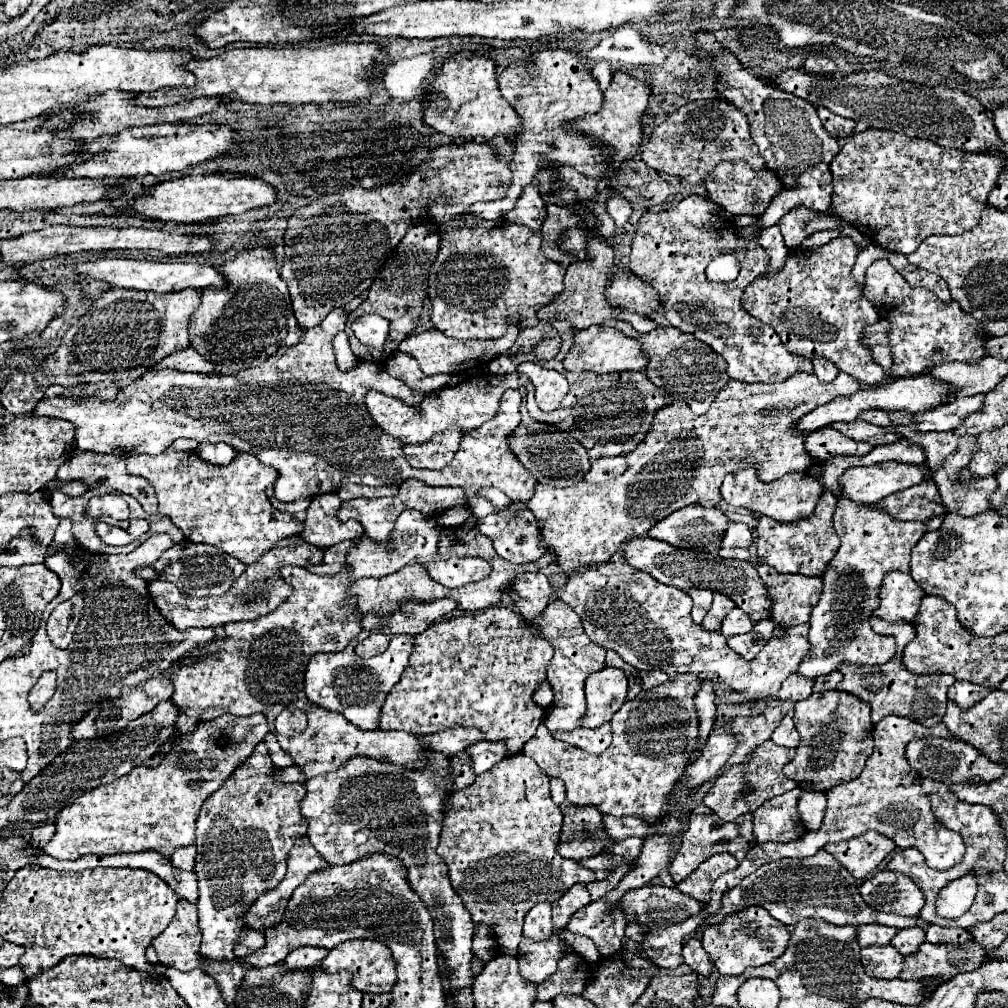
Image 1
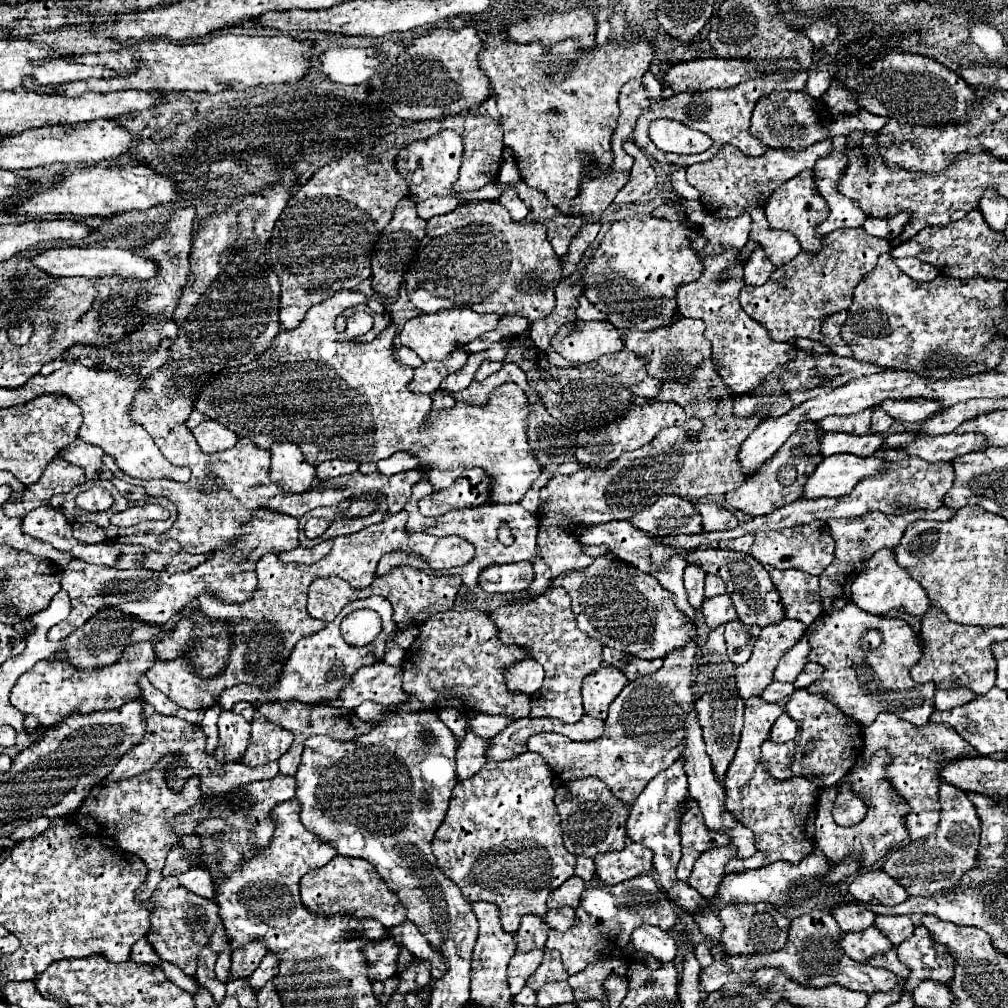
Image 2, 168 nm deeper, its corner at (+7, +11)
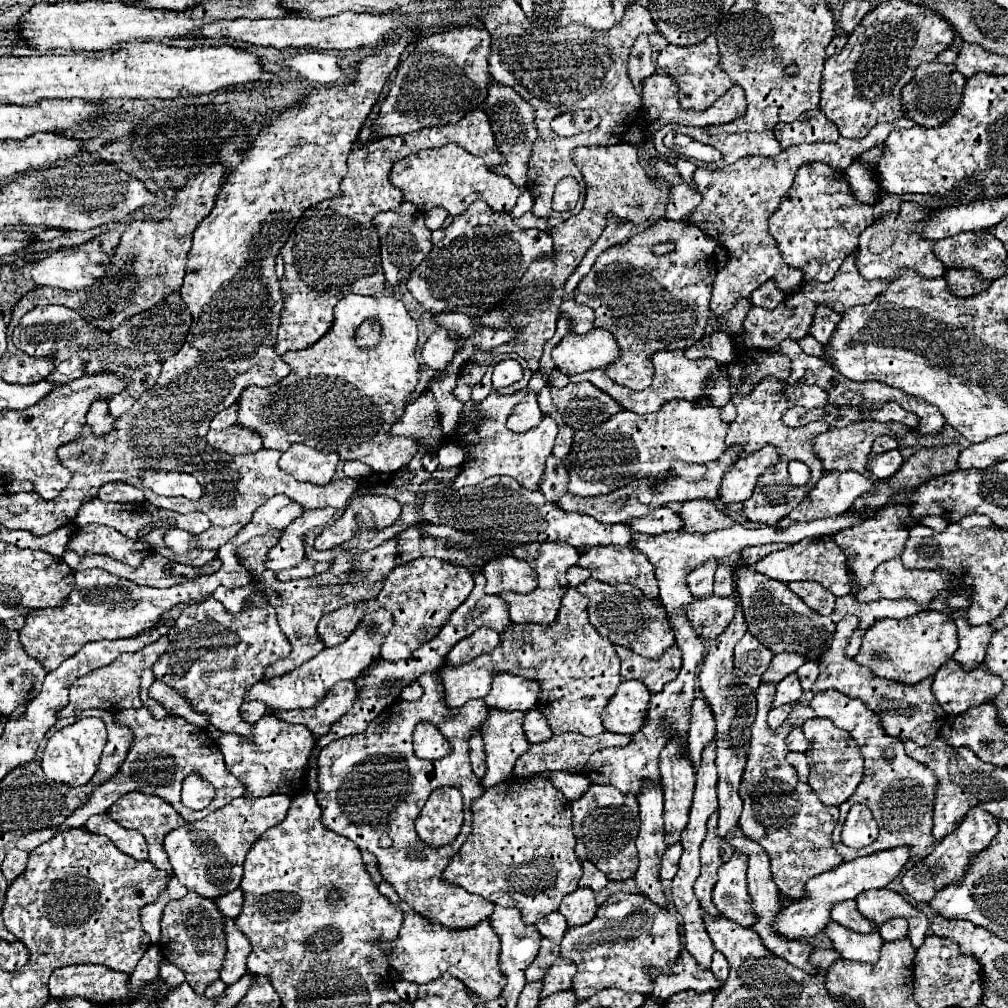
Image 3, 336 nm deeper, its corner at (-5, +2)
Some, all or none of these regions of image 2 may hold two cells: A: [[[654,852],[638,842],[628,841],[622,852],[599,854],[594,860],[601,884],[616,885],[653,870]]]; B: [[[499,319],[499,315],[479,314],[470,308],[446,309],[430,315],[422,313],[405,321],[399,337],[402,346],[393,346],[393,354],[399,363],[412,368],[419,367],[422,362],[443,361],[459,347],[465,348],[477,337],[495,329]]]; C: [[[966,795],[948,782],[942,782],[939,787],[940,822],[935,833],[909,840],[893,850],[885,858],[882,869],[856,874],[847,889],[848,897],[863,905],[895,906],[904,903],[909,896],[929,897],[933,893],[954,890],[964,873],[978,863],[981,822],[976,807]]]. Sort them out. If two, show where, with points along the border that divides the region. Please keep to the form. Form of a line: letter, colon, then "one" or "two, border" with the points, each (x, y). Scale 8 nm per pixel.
A: one
B: two, border (402, 346), (410, 348), (423, 361)
C: two, border (883, 868), (907, 892), (908, 896)

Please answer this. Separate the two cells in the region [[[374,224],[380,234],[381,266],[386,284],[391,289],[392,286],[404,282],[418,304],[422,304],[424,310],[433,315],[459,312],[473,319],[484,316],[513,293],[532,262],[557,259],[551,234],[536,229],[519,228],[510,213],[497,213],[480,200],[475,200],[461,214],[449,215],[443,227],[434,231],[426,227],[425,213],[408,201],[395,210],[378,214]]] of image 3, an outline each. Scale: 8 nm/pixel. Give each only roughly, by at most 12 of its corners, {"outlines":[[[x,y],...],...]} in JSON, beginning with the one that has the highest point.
{"outlines":[[[475,200],[432,231],[405,281],[424,310],[477,318],[551,234]],[[412,202],[375,217],[386,284],[405,283],[432,250]]]}

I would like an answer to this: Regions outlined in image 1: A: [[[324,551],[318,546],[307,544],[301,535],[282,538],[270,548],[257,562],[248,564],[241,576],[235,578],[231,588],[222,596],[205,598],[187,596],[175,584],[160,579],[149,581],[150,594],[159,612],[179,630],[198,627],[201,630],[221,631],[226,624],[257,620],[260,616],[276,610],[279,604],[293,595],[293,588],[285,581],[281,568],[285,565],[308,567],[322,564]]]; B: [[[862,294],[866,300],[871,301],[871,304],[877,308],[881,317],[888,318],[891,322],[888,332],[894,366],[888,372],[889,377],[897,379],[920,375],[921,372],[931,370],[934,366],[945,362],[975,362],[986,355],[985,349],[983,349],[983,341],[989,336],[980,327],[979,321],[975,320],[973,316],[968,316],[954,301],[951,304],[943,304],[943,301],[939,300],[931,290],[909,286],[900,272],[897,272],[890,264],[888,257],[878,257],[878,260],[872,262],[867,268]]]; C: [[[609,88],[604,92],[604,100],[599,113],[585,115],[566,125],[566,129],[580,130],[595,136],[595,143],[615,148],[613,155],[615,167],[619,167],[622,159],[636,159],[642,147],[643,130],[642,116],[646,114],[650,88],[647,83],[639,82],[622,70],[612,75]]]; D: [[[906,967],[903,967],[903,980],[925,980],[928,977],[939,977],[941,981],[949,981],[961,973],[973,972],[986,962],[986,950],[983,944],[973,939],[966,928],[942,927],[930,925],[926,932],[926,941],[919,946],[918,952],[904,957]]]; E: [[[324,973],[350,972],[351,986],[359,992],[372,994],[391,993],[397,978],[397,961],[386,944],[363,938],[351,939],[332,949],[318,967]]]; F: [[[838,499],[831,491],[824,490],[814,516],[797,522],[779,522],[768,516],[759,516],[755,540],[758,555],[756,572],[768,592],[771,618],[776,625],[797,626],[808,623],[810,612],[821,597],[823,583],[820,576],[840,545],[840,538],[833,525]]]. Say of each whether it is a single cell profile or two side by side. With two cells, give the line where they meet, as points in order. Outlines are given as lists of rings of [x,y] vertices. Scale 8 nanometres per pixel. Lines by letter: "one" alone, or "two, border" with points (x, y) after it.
A: one
B: one
C: one
D: two, border (972, 939), (956, 944), (926, 941)
E: one
F: two, border (758, 562), (765, 561), (783, 573), (819, 576)

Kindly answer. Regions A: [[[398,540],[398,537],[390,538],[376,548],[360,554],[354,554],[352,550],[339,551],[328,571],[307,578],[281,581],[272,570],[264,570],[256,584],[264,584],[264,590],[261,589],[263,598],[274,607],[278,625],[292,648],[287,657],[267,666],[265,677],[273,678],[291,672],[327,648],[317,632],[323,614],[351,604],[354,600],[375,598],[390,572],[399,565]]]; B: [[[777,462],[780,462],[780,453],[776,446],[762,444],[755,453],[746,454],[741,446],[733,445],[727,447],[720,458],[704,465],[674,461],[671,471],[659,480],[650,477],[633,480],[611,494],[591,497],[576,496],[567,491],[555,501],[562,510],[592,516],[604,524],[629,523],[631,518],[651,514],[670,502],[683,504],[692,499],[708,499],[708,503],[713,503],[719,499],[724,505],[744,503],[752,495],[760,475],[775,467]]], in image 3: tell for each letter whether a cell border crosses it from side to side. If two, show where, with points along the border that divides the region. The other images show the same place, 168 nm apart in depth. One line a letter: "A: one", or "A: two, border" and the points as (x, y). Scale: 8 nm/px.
A: one
B: two, border (746, 454), (723, 476), (718, 492), (719, 498)

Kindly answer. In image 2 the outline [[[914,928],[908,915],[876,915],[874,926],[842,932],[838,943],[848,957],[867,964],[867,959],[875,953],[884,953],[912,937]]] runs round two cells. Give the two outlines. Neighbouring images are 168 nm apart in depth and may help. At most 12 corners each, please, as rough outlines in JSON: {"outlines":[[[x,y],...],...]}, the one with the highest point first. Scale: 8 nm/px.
{"outlines":[[[876,915],[874,926],[893,946],[912,937],[908,915]],[[876,926],[842,932],[838,943],[857,963],[893,943]]]}

